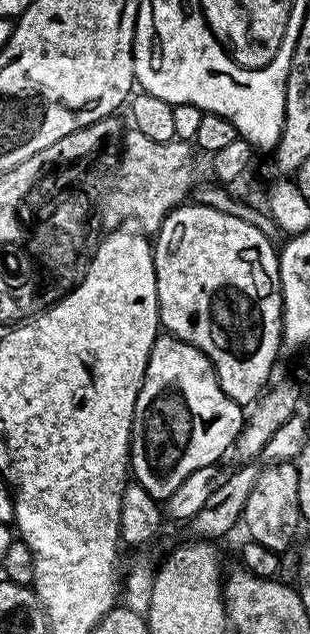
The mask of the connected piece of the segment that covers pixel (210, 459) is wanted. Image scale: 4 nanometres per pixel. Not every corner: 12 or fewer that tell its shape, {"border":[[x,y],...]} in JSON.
{"border":[[155,338],[129,469],[163,503],[219,463],[244,406],[211,361]]}

